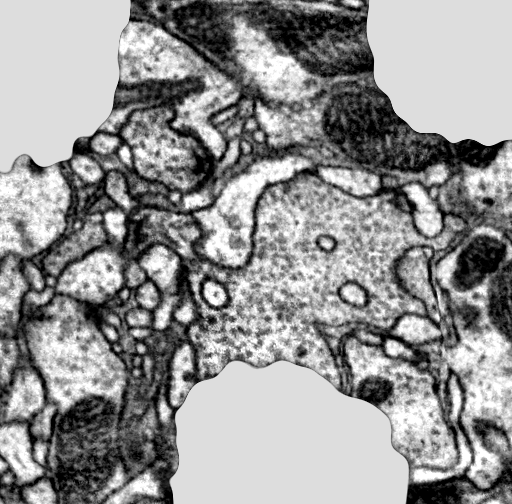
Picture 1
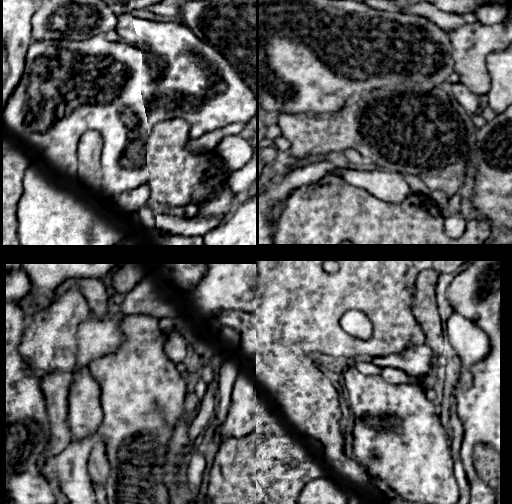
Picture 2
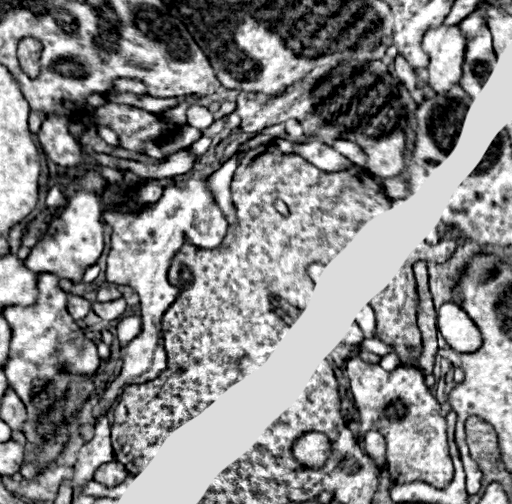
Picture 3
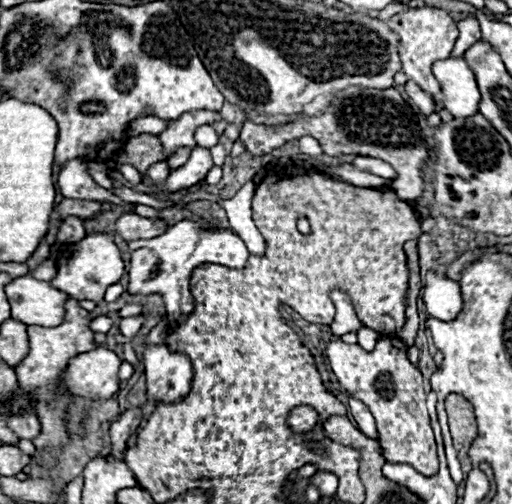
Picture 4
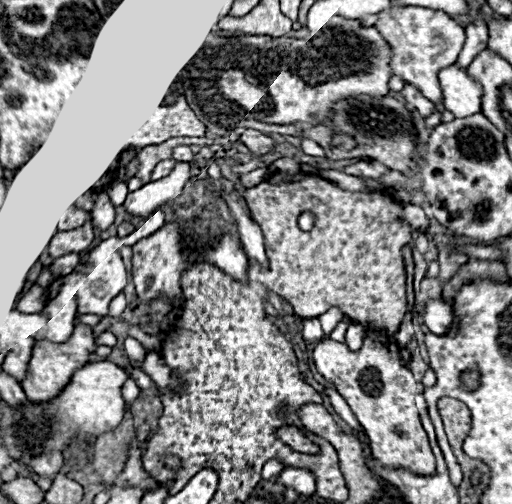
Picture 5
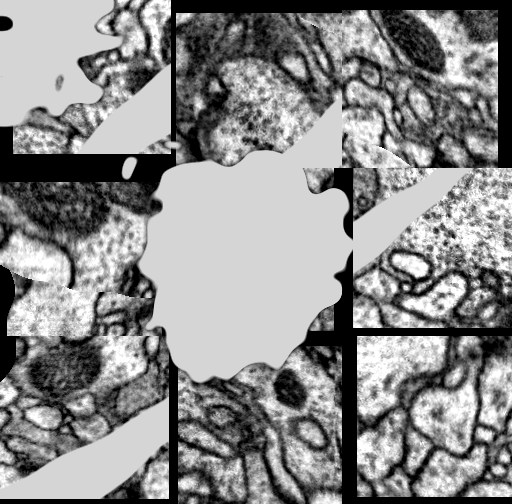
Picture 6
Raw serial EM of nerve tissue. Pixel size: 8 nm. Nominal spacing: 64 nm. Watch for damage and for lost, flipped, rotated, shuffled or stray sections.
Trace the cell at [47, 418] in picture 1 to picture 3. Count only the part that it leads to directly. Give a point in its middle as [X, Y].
[13, 412]

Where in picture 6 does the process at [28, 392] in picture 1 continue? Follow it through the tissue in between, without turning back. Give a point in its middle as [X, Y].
[419, 447]

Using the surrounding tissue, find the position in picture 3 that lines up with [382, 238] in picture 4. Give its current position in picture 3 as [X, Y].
[353, 224]

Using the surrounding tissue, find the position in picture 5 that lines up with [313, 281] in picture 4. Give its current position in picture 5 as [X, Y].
[311, 278]

